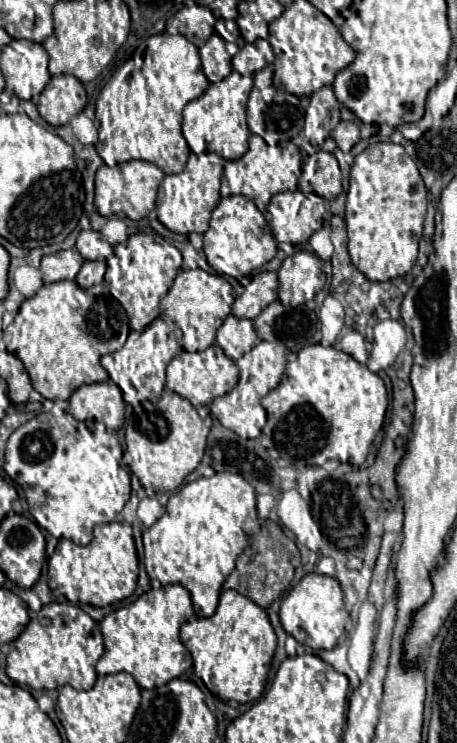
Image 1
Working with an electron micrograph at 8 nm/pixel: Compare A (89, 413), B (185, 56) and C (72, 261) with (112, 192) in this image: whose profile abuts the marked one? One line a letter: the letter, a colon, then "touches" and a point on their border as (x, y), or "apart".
A: apart
B: touches (138, 159)
C: apart

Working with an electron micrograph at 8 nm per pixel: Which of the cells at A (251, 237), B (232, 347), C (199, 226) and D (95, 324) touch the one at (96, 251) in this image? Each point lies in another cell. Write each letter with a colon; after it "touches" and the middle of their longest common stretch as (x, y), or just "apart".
A: apart
B: apart
C: apart
D: apart

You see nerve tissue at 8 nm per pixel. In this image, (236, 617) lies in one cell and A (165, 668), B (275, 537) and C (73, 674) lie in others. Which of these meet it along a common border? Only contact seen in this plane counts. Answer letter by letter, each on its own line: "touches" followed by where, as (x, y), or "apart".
A: touches (181, 638)
B: touches (246, 596)
C: apart

